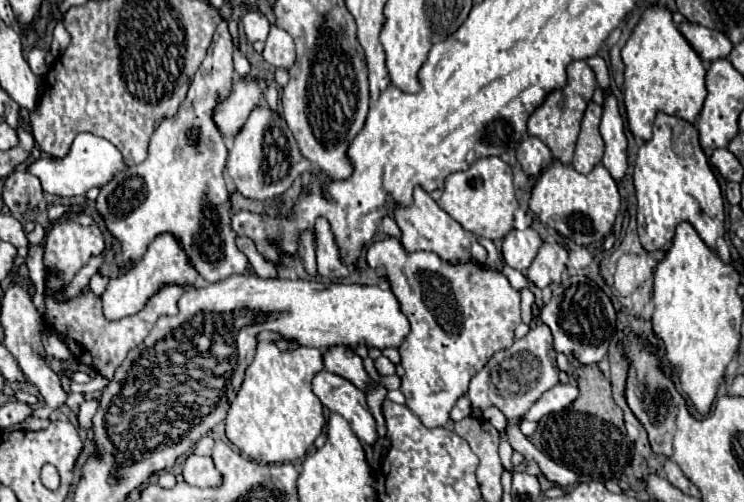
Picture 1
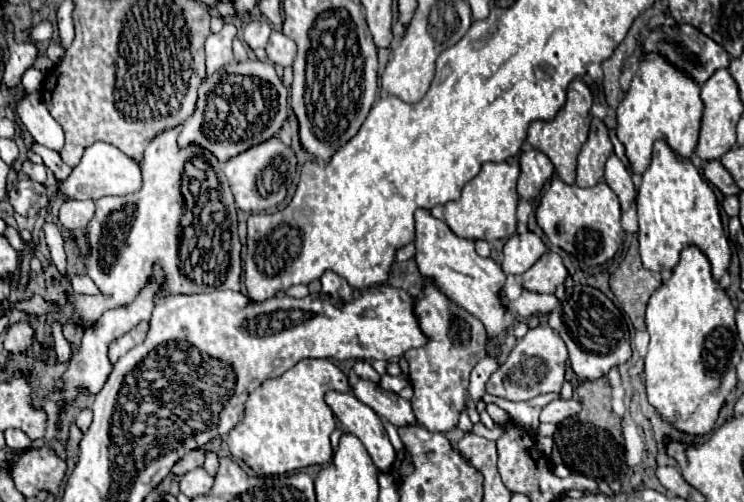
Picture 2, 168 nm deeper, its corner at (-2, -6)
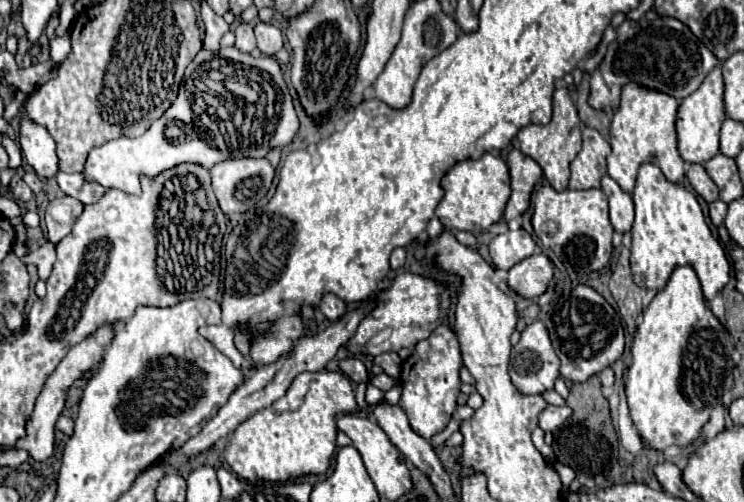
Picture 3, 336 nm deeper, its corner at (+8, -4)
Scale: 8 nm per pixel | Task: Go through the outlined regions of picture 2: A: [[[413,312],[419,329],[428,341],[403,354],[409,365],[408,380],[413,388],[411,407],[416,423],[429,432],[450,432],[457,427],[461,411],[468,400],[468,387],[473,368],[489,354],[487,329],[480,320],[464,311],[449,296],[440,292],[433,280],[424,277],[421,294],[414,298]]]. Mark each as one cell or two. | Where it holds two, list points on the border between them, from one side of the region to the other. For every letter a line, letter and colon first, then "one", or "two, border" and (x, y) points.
A: one

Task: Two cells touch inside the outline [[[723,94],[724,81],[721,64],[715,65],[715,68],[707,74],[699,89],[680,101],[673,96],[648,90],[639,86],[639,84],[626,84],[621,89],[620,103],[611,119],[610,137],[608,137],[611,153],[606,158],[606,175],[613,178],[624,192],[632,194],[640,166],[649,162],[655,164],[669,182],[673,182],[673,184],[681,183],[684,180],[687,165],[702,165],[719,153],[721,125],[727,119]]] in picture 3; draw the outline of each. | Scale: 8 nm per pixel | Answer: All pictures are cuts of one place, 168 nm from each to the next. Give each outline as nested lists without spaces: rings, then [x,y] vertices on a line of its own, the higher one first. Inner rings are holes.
[[[718,64],[707,74],[699,89],[695,90],[687,98],[680,100],[675,122],[677,150],[687,165],[702,165],[719,153],[721,125],[727,119],[723,94],[722,65]]]
[[[626,84],[621,89],[620,103],[610,124],[608,142],[611,153],[606,158],[606,175],[613,178],[624,192],[632,194],[639,168],[647,162],[655,164],[673,184],[684,180],[687,163],[677,150],[675,130],[679,103],[673,96],[648,90],[639,84]]]

